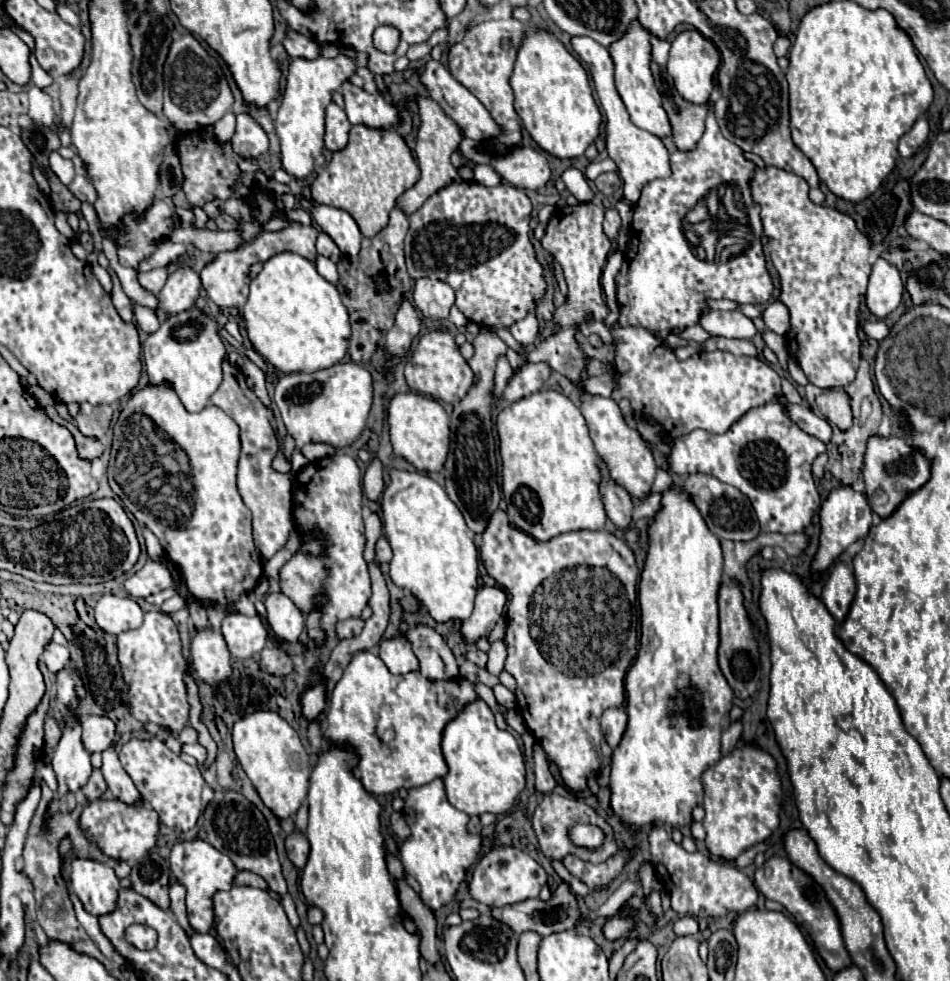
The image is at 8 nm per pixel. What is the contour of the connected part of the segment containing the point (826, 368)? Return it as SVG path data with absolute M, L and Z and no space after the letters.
M772 165L756 169L750 181L752 199L762 209L764 235L770 239L770 259L780 273L782 295L780 301L790 309L790 331L786 343L804 369L810 383L816 387L846 387L854 381L856 369L860 363L860 339L858 339L858 305L860 297L866 291L870 275L870 241L856 229L856 223L832 207L814 205L808 199L808 183L794 175Z

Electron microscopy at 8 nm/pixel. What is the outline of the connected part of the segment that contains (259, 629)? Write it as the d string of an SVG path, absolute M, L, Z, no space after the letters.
M256 607L254 617L246 617L242 613L232 613L222 621L222 635L226 639L230 657L238 661L246 661L258 655L266 647L268 631L262 625L262 615L266 615L264 607Z

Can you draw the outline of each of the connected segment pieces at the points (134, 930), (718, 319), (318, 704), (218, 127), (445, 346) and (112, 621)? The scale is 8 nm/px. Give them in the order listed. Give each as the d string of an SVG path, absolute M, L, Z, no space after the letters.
M134 925L126 929L126 939L138 947L138 949L150 949L154 947L154 929L146 925Z
M706 311L700 325L712 335L734 339L752 339L758 333L752 319L740 311Z
M320 681L316 687L304 691L302 695L302 715L312 721L318 717L320 711L326 709L326 699L324 699L324 693L326 693L326 687L324 687L324 681Z
M228 111L216 125L214 125L214 133L218 137L218 141L228 141L234 135L234 127L236 127L236 115L232 111Z
M430 331L418 341L418 345L412 351L412 357L406 361L404 375L412 391L430 395L446 403L458 403L470 389L470 383L474 383L474 373L462 359L458 345L454 343L454 337L444 331Z
M102 595L96 603L96 623L102 631L120 635L122 631L136 629L142 625L144 611L130 597Z

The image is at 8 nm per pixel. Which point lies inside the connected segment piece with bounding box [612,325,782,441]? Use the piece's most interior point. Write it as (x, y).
(710, 391)

